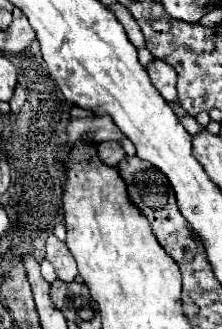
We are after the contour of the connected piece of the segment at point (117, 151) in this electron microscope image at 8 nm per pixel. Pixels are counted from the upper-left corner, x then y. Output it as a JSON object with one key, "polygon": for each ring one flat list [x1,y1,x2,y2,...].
{"polygon":[[105,141,97,145,97,153,101,161,105,161,107,165,119,165,119,161,125,157,125,151,119,141]]}

